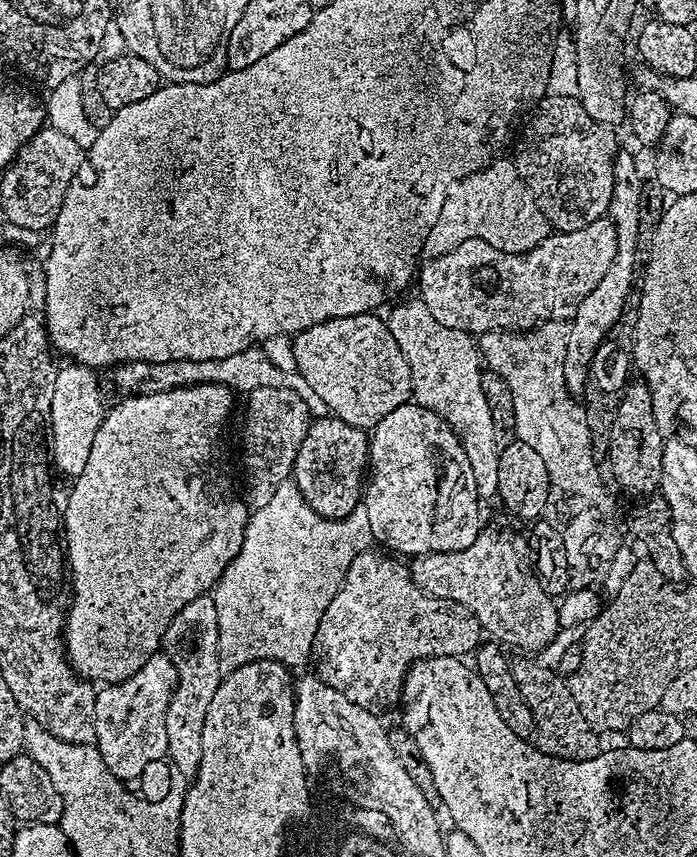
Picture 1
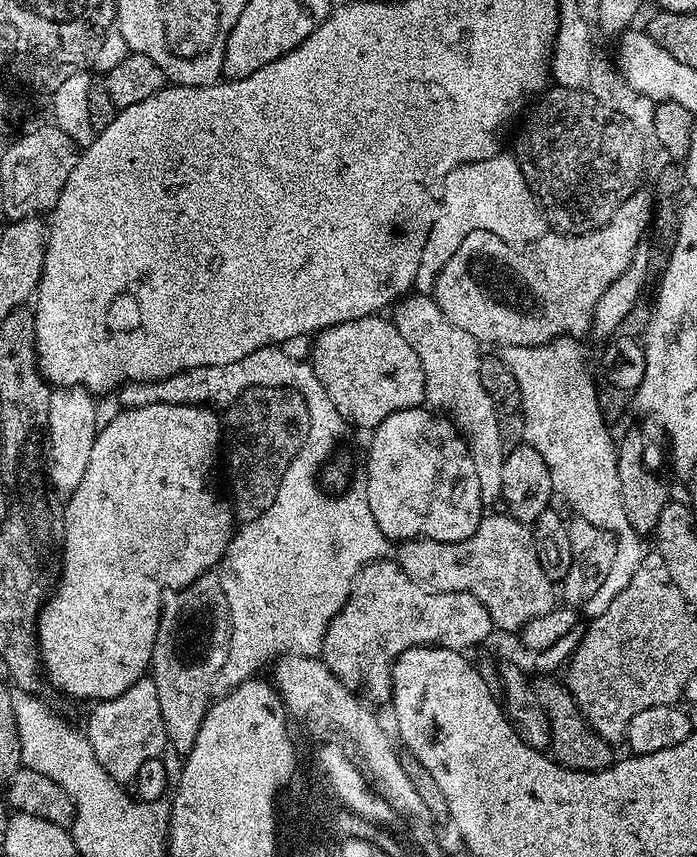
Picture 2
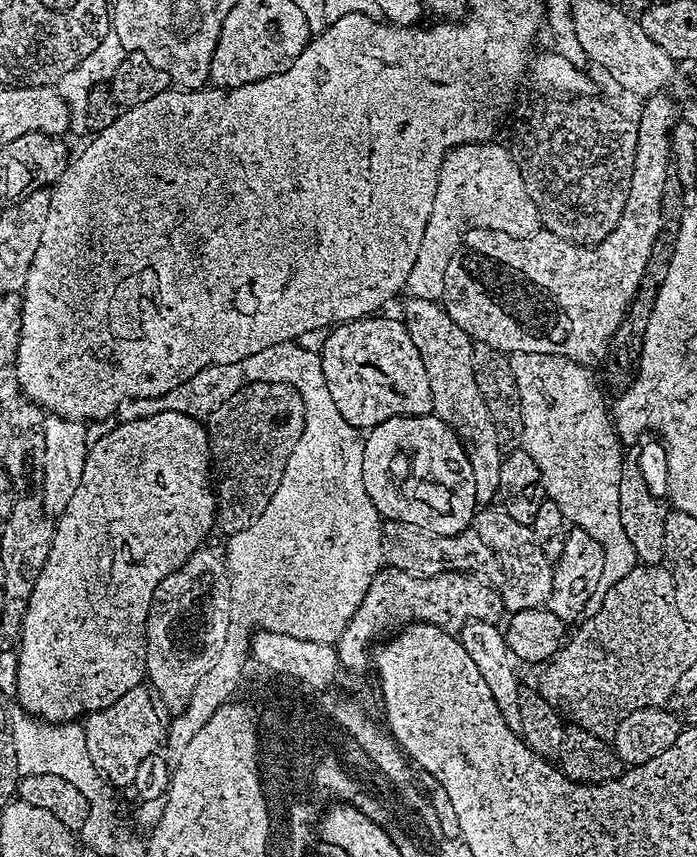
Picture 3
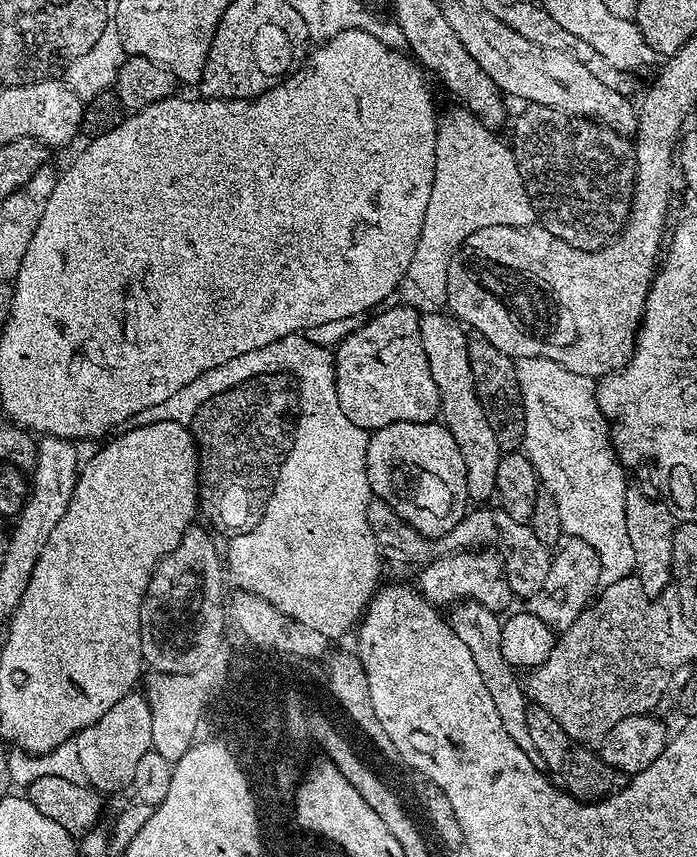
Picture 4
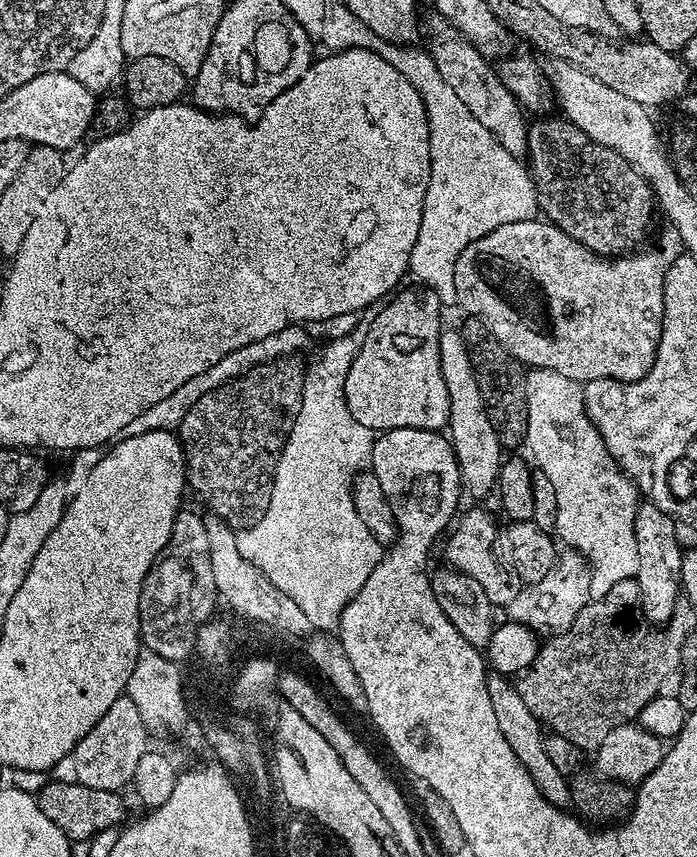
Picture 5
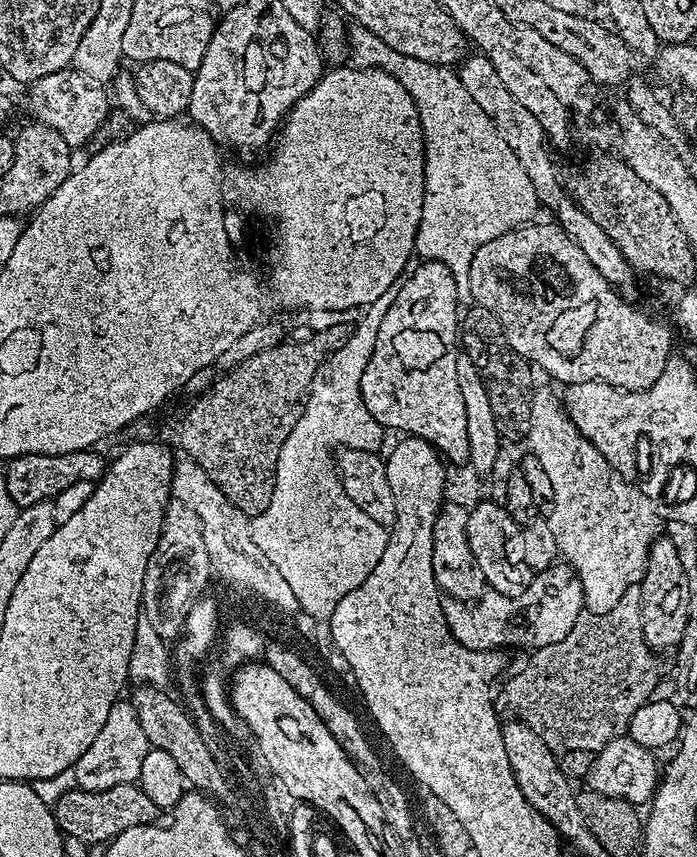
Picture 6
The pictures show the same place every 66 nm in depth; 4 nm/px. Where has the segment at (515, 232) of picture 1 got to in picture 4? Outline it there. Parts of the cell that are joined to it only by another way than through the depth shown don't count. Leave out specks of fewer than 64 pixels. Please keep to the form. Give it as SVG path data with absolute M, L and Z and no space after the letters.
M456 106L453 112L448 112L439 117L436 125L436 161L434 162L434 186L430 190L430 206L426 206L426 218L422 222L422 234L418 238L418 246L414 250L414 258L410 258L410 266L408 267L407 279L412 280L412 284L425 296L428 300L441 299L442 282L448 279L448 267L452 261L452 256L459 251L464 240L468 239L470 234L474 234L478 230L482 230L486 226L514 226L515 228L527 228L537 223L538 217L536 207L532 204L532 199L528 196L528 191L524 189L524 180L520 176L520 171L516 165L516 160L512 156L511 147L507 143L504 144L499 140L500 137L495 131L488 129L477 120L472 113L465 110L463 107Z

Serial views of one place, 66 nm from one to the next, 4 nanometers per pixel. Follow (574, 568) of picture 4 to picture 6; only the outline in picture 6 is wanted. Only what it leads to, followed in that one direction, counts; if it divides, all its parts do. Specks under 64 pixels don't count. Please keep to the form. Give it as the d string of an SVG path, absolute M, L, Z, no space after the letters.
M557 562L551 568L537 571L522 594L503 596L498 591L488 590L471 606L464 602L449 603L444 617L458 643L475 652L490 652L504 648L535 650L562 642L583 611L582 582L571 564Z

